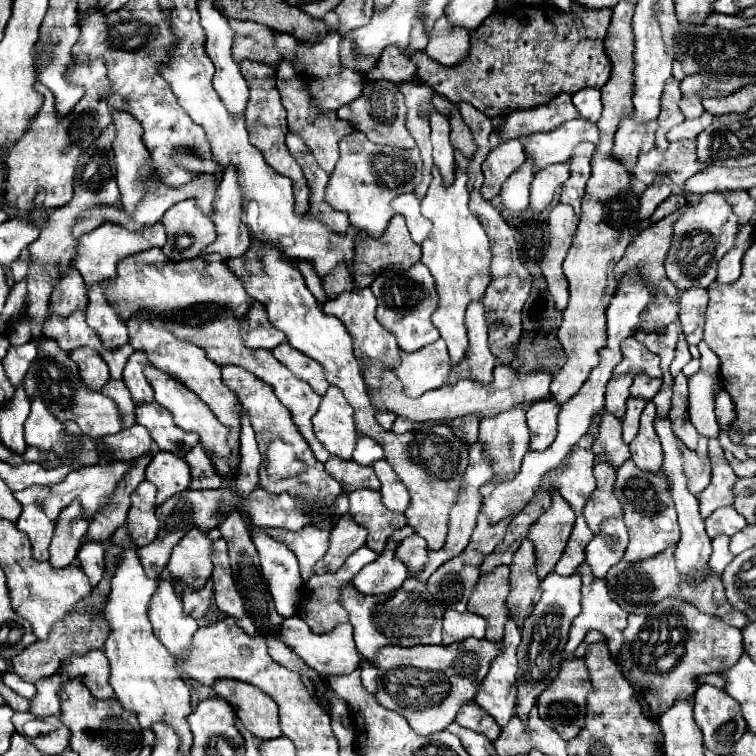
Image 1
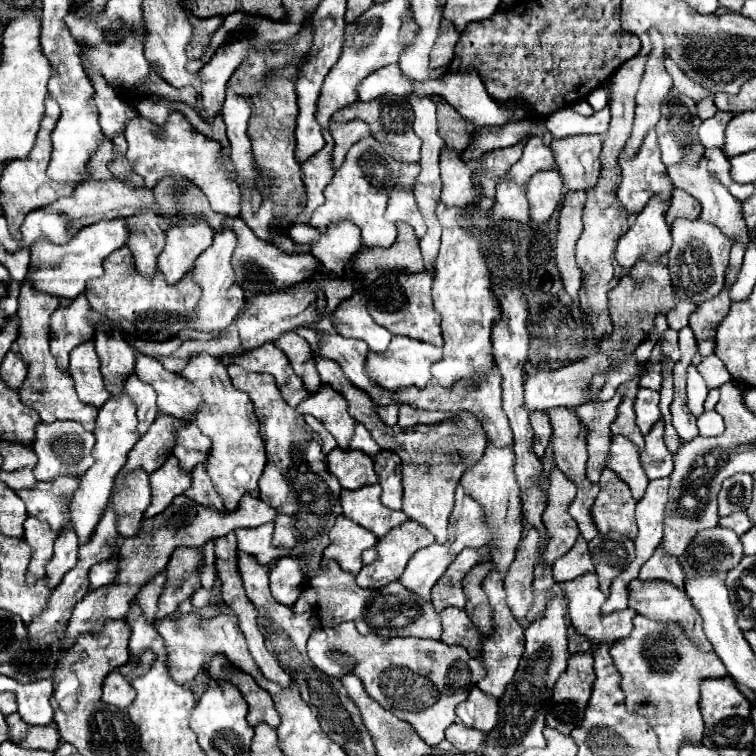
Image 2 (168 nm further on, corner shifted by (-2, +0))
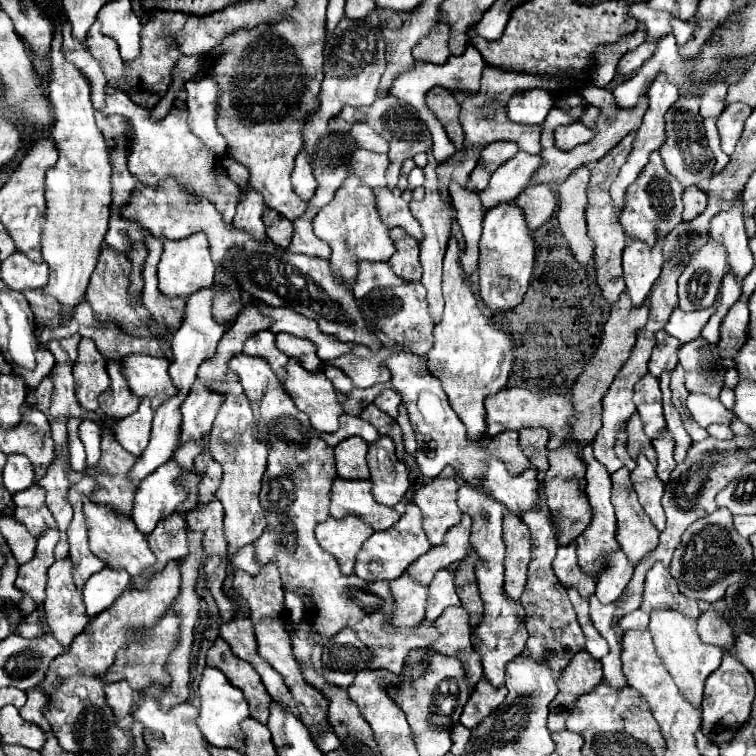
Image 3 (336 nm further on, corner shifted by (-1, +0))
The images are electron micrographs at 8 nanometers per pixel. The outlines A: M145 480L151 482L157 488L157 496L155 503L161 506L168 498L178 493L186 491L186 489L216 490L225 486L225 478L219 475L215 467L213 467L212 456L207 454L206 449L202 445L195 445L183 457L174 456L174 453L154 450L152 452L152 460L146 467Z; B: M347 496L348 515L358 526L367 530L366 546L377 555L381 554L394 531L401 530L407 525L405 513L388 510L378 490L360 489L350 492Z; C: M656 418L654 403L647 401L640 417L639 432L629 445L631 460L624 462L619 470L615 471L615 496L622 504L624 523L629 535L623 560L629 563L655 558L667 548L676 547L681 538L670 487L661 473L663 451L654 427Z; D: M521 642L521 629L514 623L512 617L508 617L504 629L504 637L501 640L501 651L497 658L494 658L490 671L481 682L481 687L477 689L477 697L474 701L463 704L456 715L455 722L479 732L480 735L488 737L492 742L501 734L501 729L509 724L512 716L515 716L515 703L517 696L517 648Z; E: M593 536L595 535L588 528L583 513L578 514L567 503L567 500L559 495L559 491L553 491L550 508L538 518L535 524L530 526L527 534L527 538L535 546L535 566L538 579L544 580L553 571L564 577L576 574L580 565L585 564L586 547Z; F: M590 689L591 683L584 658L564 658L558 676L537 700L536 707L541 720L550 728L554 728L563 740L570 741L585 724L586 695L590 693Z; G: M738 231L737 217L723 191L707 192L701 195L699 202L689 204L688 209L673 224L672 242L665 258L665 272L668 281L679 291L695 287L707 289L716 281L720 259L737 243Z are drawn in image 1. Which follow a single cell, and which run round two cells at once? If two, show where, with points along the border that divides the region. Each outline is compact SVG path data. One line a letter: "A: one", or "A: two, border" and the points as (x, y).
A: two, border (183, 457), (182, 459), (189, 468), (189, 488)
B: one
C: two, border (631, 460), (645, 471), (660, 473)
D: two, border (474, 701), (488, 714), (501, 728)
E: two, border (578, 514), (575, 517), (570, 535), (565, 543), (565, 548), (553, 570)
F: one
G: one

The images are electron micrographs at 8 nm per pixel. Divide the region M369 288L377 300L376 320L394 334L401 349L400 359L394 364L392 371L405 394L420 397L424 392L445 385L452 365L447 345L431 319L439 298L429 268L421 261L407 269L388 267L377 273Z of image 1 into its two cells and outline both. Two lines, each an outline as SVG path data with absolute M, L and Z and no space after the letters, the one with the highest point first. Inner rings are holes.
M421 261L407 269L388 267L382 270L377 273L369 288L377 300L376 320L394 334L401 351L414 352L441 338L431 319L439 299L435 280Z
M440 338L433 344L428 344L414 352L399 352L400 359L393 366L393 374L400 381L403 391L407 396L420 397L424 392L435 390L445 385L452 365L444 339Z

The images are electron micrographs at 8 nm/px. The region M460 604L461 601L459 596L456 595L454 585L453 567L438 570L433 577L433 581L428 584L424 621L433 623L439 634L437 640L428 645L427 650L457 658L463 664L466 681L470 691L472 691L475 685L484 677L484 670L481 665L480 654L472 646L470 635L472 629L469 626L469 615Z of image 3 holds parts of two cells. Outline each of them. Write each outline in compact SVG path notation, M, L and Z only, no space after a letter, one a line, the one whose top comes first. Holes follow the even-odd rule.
M453 567L438 570L433 581L428 584L424 621L433 622L450 607L459 607L460 598L456 595Z
M461 605L446 608L432 623L439 634L437 640L428 645L427 650L457 658L463 664L470 691L474 690L475 685L484 677L484 670L480 654L472 646L472 629L467 611Z

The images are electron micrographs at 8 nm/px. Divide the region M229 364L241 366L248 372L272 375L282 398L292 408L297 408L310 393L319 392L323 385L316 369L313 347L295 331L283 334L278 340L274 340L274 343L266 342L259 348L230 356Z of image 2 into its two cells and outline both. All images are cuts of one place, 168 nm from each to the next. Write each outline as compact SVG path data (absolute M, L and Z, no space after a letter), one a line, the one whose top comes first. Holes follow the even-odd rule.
M295 331L283 334L273 344L287 356L292 370L302 379L306 390L319 392L323 382L316 369L313 347Z
M273 342L230 356L229 364L241 366L248 372L272 375L282 398L292 408L297 408L310 394L302 379L292 370L287 356Z

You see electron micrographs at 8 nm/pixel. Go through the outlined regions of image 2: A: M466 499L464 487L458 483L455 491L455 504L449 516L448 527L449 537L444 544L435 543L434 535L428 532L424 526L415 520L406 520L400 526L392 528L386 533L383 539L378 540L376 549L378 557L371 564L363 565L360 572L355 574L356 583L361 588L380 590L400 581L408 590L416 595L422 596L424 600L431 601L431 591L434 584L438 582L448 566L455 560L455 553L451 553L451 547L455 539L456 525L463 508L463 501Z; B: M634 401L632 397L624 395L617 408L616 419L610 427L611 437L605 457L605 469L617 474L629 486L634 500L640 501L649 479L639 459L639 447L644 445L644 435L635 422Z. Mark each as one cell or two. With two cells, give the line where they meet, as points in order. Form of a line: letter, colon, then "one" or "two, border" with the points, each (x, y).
A: two, border (435, 543), (419, 549), (408, 560), (398, 578), (399, 580)
B: two, border (611, 433), (618, 432), (625, 435), (638, 447)

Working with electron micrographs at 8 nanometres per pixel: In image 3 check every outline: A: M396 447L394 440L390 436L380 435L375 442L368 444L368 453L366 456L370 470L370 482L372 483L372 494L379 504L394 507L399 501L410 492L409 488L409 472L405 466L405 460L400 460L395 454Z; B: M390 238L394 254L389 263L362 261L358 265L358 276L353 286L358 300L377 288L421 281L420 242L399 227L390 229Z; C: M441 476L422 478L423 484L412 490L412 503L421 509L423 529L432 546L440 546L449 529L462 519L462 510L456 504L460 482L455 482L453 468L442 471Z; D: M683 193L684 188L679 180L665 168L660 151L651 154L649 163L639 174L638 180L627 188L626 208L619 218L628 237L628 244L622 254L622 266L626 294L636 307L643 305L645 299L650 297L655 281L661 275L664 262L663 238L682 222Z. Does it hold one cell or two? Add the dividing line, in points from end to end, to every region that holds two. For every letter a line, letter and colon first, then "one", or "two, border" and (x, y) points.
A: one
B: two, border (388, 263), (388, 266), (406, 281)
C: one
D: two, border (662, 238), (659, 238), (652, 246), (648, 246), (638, 239), (628, 239)

